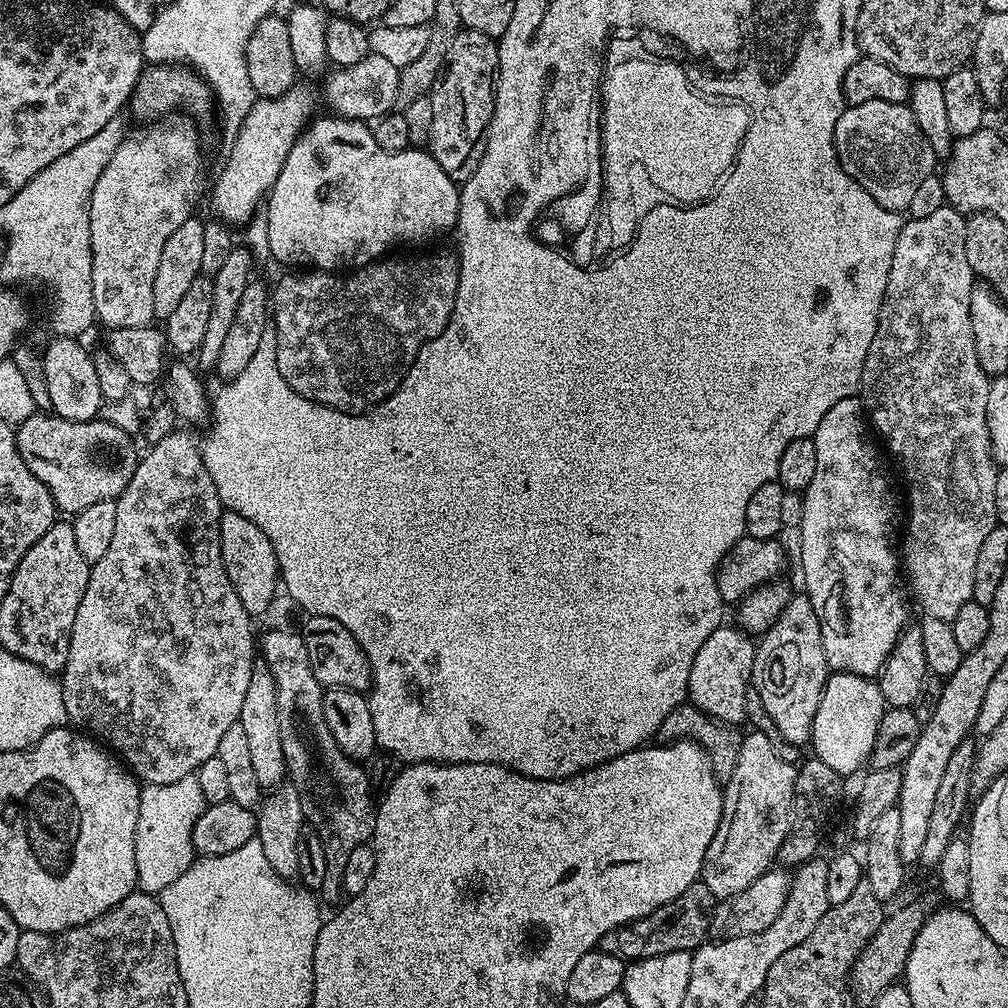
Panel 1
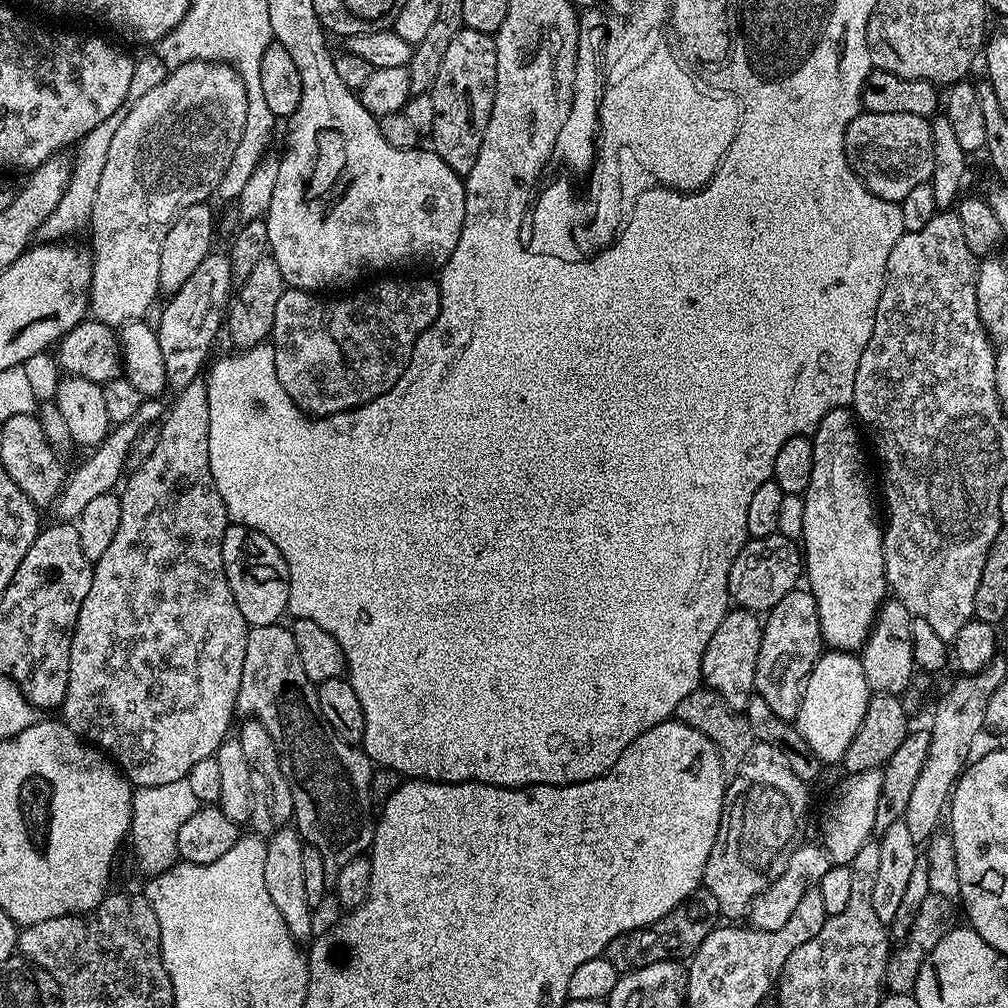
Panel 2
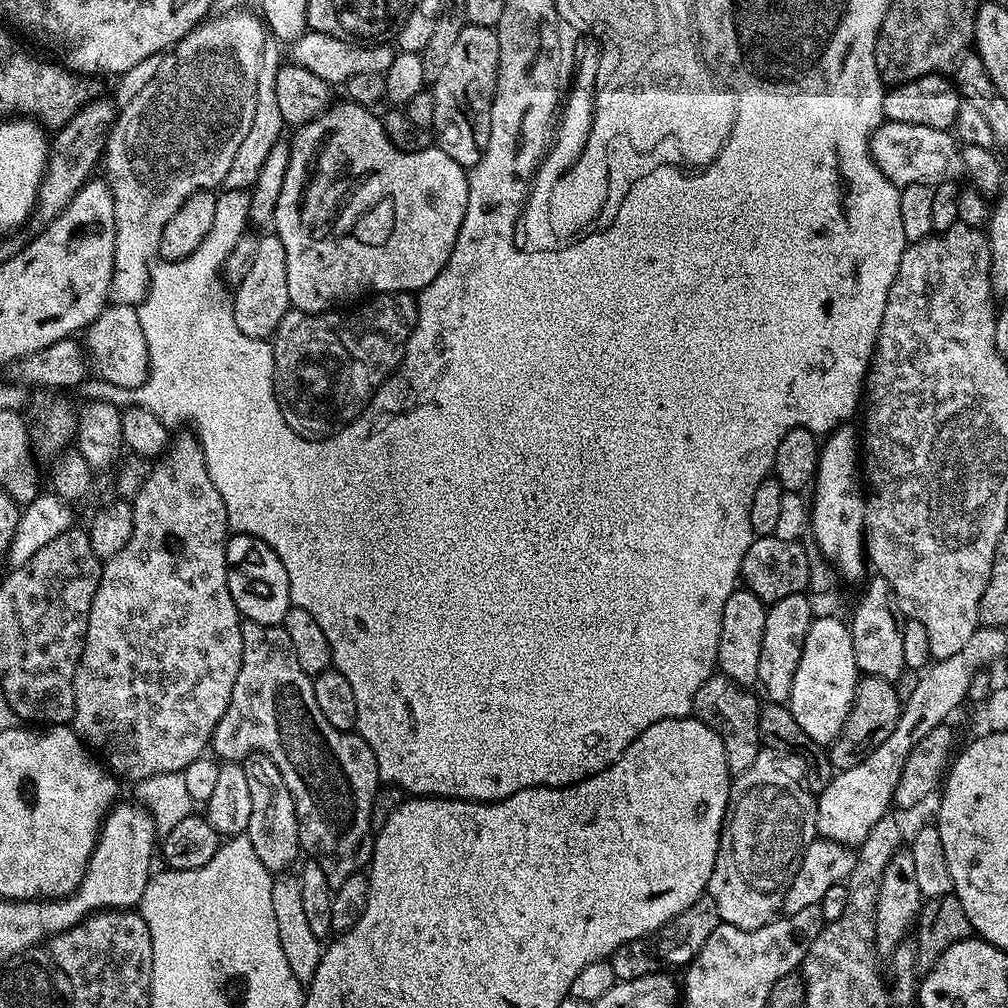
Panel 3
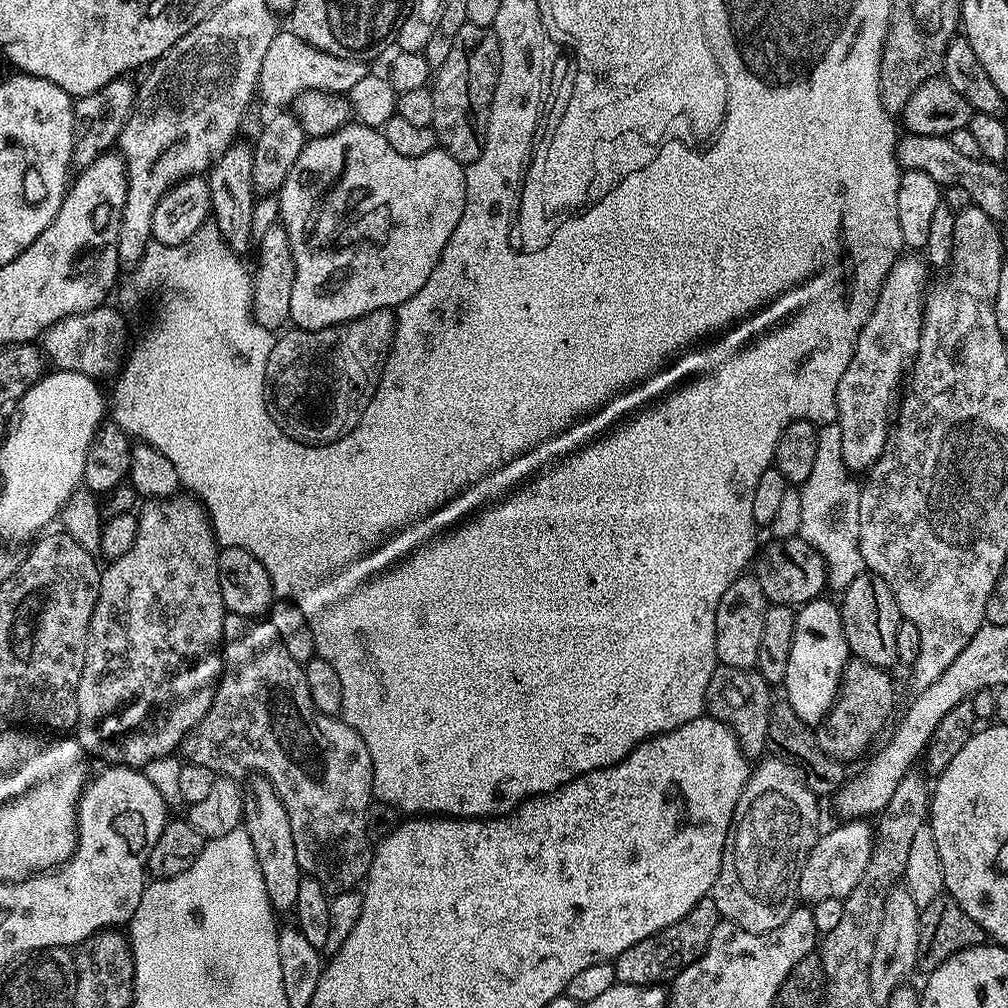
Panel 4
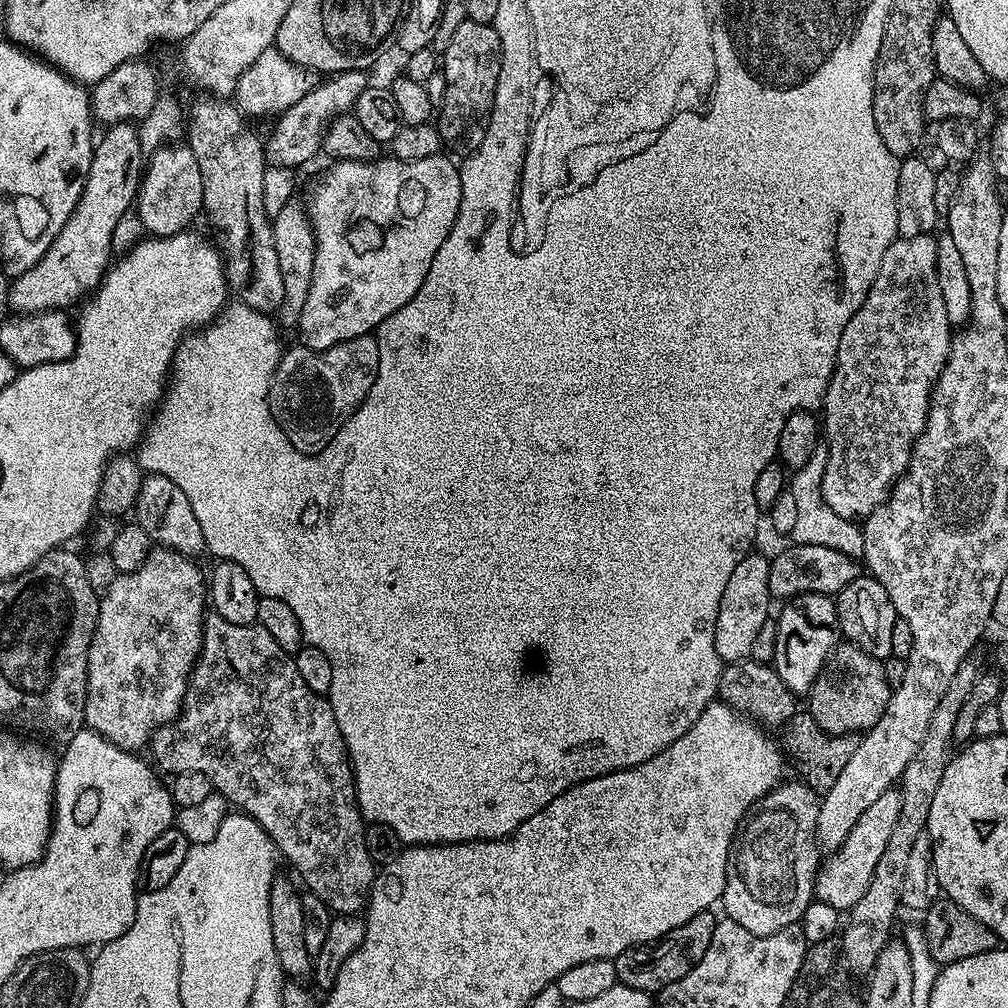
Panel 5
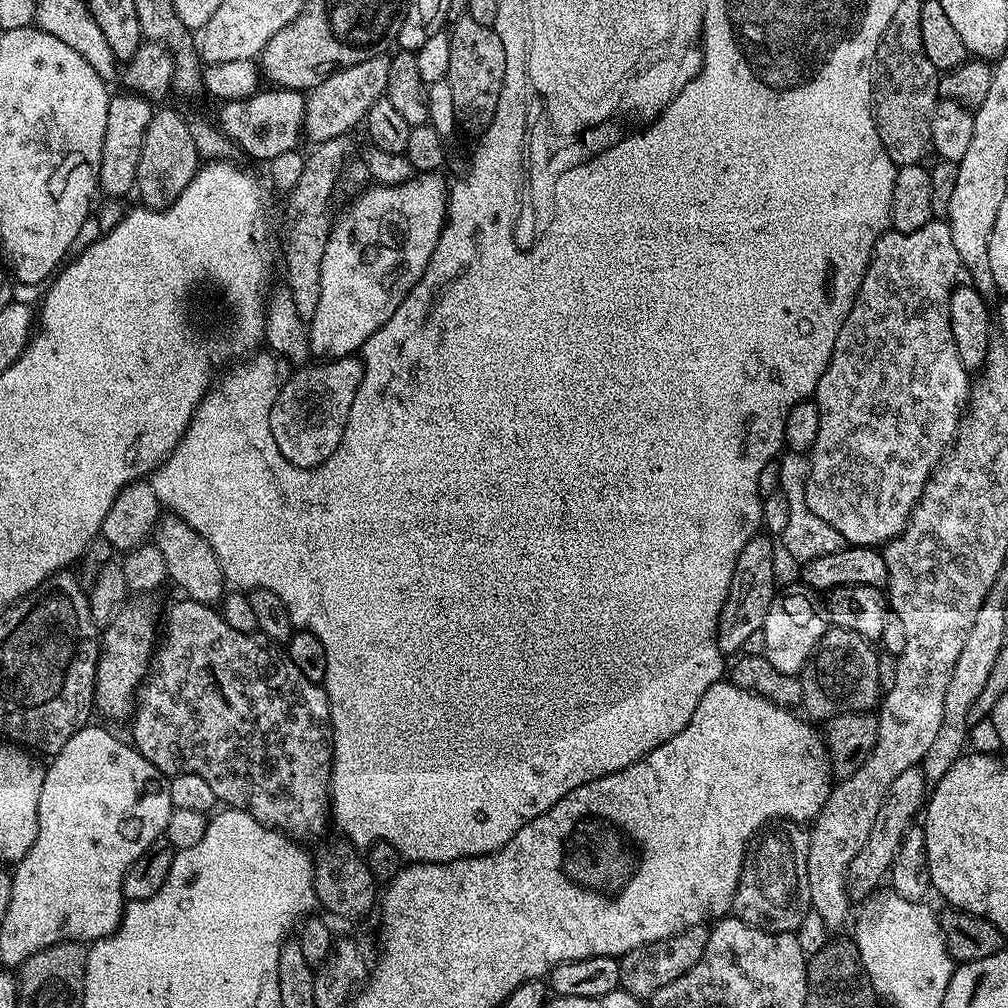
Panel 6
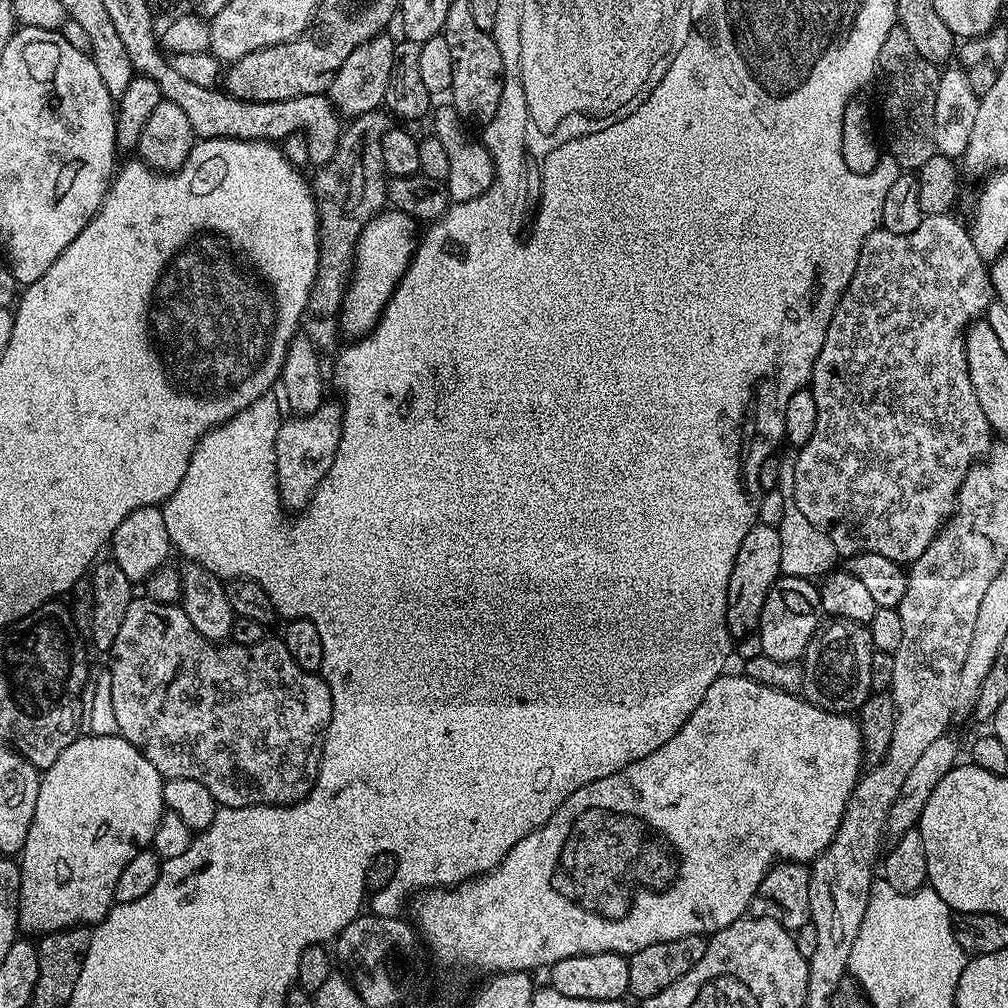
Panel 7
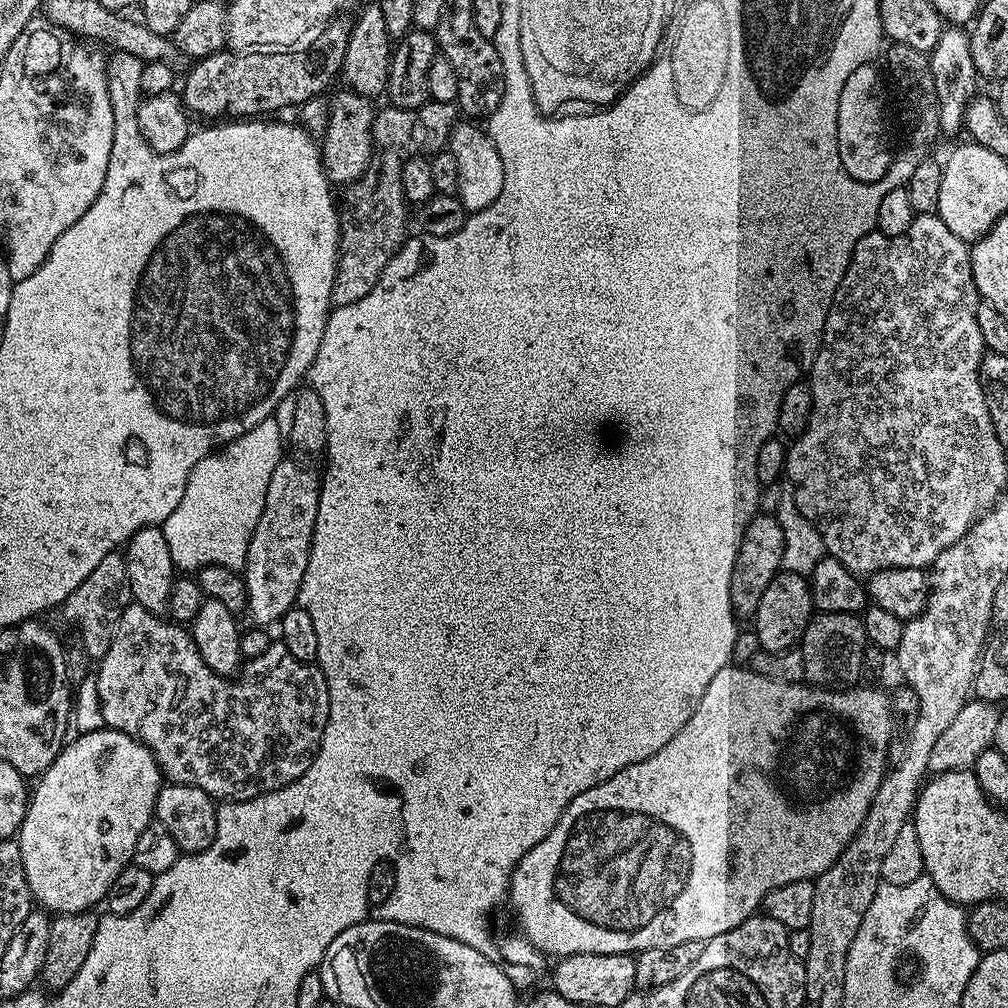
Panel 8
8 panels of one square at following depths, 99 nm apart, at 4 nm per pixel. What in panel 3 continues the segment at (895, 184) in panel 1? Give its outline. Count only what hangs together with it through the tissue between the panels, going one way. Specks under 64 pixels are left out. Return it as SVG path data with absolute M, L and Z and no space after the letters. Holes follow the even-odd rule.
M885 120L874 130L868 141L872 161L897 186L906 184L943 184L956 182L964 176L964 163L960 157L961 145L948 130L934 130L928 126L910 126L910 122Z

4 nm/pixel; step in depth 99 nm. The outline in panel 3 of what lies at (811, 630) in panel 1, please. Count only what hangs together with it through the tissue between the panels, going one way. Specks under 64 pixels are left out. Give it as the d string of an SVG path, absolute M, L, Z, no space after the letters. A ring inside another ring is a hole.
M799 592L782 598L768 608L766 630L762 634L762 654L758 658L758 684L759 687L764 687L764 692L768 695L765 697L773 704L783 704L790 698L794 674L802 658L802 646L814 619L811 602L813 603L804 592Z

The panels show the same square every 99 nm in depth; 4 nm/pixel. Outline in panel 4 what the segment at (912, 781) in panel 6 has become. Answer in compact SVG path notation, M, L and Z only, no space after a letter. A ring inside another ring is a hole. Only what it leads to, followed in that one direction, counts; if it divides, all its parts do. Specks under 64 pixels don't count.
M867 819L850 820L837 823L837 825L837 828L830 829L825 836L824 833L817 835L816 845L813 846L806 858L806 866L802 866L798 890L800 891L800 900L807 902L809 905L822 902L822 898L843 900L844 897L849 896L854 890L854 886L858 886L858 881L862 879L862 873L866 870L866 862L870 862L874 835L873 825Z

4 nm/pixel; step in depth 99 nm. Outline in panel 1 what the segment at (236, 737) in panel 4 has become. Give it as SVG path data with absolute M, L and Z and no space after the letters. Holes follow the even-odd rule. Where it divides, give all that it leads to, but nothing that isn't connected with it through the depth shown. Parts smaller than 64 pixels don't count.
M272 628L261 644L259 641L258 652L264 655L263 663L268 665L276 683L282 750L291 783L300 791L305 821L322 838L322 850L326 850L326 882L322 882L318 896L325 905L336 906L344 892L342 870L346 870L354 846L369 843L372 834L374 800L372 804L368 776L357 761L342 754L334 734L330 734L330 726L326 726L322 710L324 688L314 678L314 670L310 670L303 635L288 628Z

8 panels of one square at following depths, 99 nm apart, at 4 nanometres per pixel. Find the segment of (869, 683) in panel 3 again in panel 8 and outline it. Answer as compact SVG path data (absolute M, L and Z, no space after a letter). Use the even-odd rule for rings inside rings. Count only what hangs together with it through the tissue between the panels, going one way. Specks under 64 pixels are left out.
M822 612L813 615L804 631L804 638L798 650L804 659L804 679L809 685L818 688L843 689L857 683L860 668L865 667L863 650L866 645L864 638L864 621L859 615L834 614Z

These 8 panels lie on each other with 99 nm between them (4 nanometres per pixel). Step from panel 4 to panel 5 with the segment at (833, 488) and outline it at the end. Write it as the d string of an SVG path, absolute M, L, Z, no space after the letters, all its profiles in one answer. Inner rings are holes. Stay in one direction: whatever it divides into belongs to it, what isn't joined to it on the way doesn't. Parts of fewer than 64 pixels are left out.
M821 442L814 450L813 456L806 461L806 466L795 469L790 476L790 490L794 494L794 503L798 509L798 518L794 521L794 530L790 533L791 539L797 544L809 544L810 546L830 546L830 550L838 550L842 554L853 558L860 558L864 555L864 529L855 520L847 520L838 514L834 514L834 510L830 510L830 506L826 506L826 502L822 498L822 478L826 470L826 458L828 457L828 446Z

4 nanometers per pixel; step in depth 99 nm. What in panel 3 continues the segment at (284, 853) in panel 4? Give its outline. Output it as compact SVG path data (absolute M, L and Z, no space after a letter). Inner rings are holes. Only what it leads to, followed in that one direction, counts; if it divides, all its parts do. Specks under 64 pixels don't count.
M251 752L242 762L246 783L250 790L250 826L246 833L254 854L262 861L262 866L273 874L283 873L292 863L297 863L296 855L301 855L298 838L298 818L294 810L294 798L278 774L278 766L264 752Z

